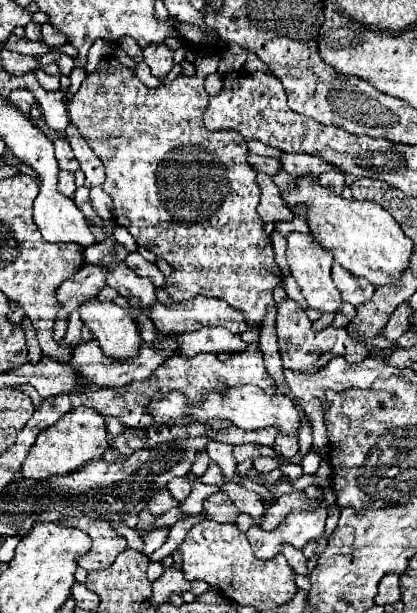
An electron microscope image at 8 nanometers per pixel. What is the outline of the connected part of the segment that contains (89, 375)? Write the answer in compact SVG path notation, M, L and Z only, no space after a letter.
M168 338L168 340L162 340L160 344L152 346L152 344L142 344L142 352L140 356L134 360L134 362L116 362L112 358L106 358L98 346L96 340L90 340L90 342L82 342L74 348L74 352L70 354L68 358L68 366L74 368L74 372L78 372L78 382L82 382L82 386L86 386L86 390L90 388L122 388L130 382L142 382L146 378L150 378L150 374L154 374L154 370L170 356L174 354L176 346L174 342Z

